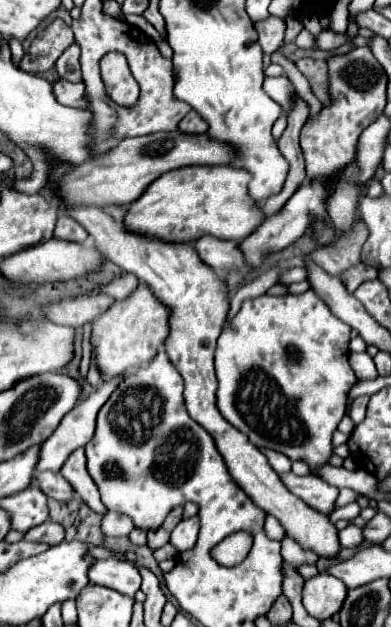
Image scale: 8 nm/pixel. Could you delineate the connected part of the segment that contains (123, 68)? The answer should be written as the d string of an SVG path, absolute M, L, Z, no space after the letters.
M106 53L100 61L100 73L106 93L116 105L132 107L138 101L138 83L134 81L122 53Z

